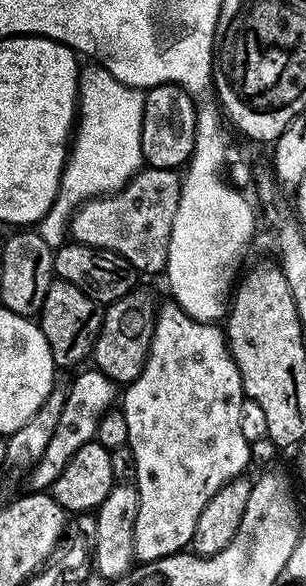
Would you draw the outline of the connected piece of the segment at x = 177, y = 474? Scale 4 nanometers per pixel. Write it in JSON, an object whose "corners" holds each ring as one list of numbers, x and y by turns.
{"corners":[[175,303,162,304,157,311,157,322,155,323,155,331,151,339,151,347,149,354,145,360,145,366,139,376,124,386,123,401,125,397,125,405,123,404,123,412,127,423,130,427,137,425,145,425,145,437,149,441,161,441,161,446,156,449,155,446,149,445,145,449,145,457,143,453,143,481,145,477,145,489,139,492,139,515,135,519,135,547,133,552,138,562,158,561,164,557,170,557,172,553,182,552,192,542,193,532,195,531,195,523,199,519,199,511,203,511,203,507,207,507,207,503,211,499,211,495,215,495,215,491,219,491,219,487,223,487,229,481,234,481,246,472,245,468,250,468,249,446,250,438,245,438,245,429,241,426,241,401,243,402,243,390,241,387,241,376,239,375,239,367,235,363,235,359,229,353,229,343,225,339,224,328,220,324,210,323,207,321,196,321,191,319,191,315,187,315,187,311,183,311]]}

